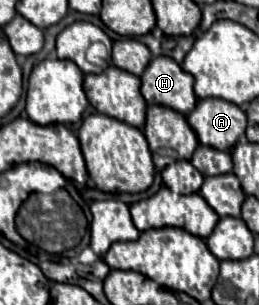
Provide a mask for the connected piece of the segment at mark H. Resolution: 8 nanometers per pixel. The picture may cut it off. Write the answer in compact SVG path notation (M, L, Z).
M157 56L149 62L141 76L141 94L147 104L169 106L181 114L189 114L197 104L193 76L169 56Z

